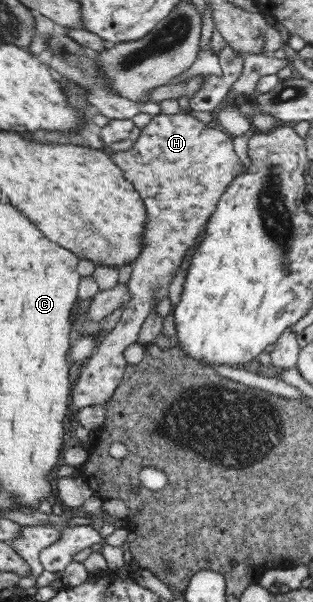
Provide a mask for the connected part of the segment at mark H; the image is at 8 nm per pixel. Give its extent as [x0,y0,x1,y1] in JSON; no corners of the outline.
[68,112,243,416]

